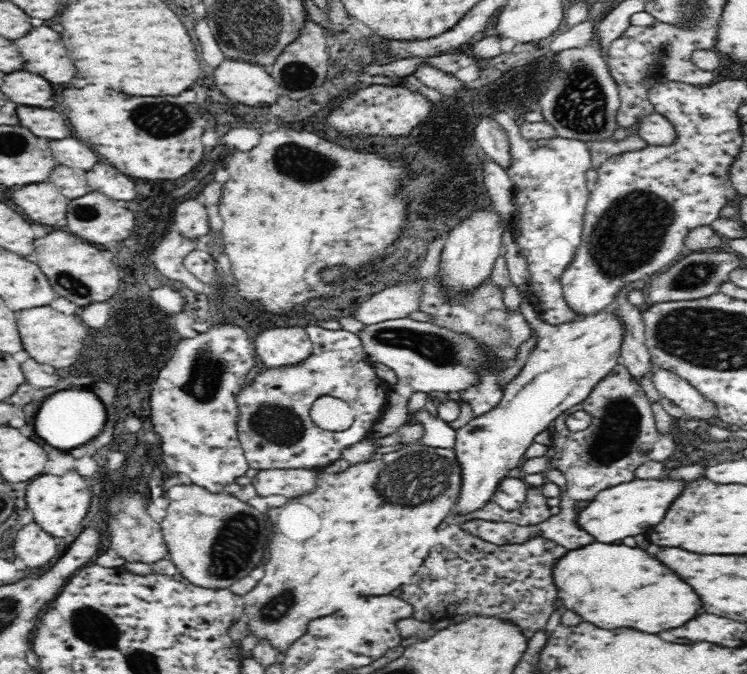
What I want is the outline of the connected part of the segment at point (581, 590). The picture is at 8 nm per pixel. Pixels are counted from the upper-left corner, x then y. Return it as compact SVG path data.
M600 542L586 544L567 550L554 564L552 575L559 605L578 614L584 622L602 624L602 628L610 630L634 628L656 634L682 626L700 608L696 592L686 582L638 548Z

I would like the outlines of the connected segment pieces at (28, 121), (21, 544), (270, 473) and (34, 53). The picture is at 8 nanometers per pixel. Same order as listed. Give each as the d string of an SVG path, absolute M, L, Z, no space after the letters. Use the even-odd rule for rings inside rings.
M18 106L18 120L22 126L30 128L40 138L66 138L70 134L70 128L66 124L66 118L52 110L52 108L30 108L30 106Z
M32 520L29 524L23 525L17 532L14 550L18 556L22 556L30 566L44 566L48 564L58 550L55 536L44 531L38 521Z
M310 469L261 470L251 478L251 483L260 496L282 494L293 499L318 486L321 479L316 479L317 473L319 470Z
M34 26L16 44L24 60L24 70L36 72L54 84L70 82L76 76L60 34L50 26Z

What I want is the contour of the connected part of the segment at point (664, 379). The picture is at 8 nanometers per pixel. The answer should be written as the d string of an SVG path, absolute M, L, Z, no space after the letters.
M654 367L651 380L658 394L682 407L688 417L707 422L717 421L714 403L708 402L687 380L680 378L675 372Z

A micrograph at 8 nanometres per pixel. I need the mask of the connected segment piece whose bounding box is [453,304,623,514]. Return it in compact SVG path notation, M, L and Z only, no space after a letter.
M528 304L523 305L522 312L536 336L536 343L530 350L524 366L502 387L498 404L484 414L472 416L472 420L456 431L456 443L453 448L462 469L462 490L453 509L458 513L466 514L479 509L490 500L497 491L501 478L508 474L508 470L517 466L524 451L535 442L534 438L547 430L557 416L581 403L594 386L619 363L623 330L620 321L613 314L601 312L596 316L586 315L577 321L551 325L538 317Z

